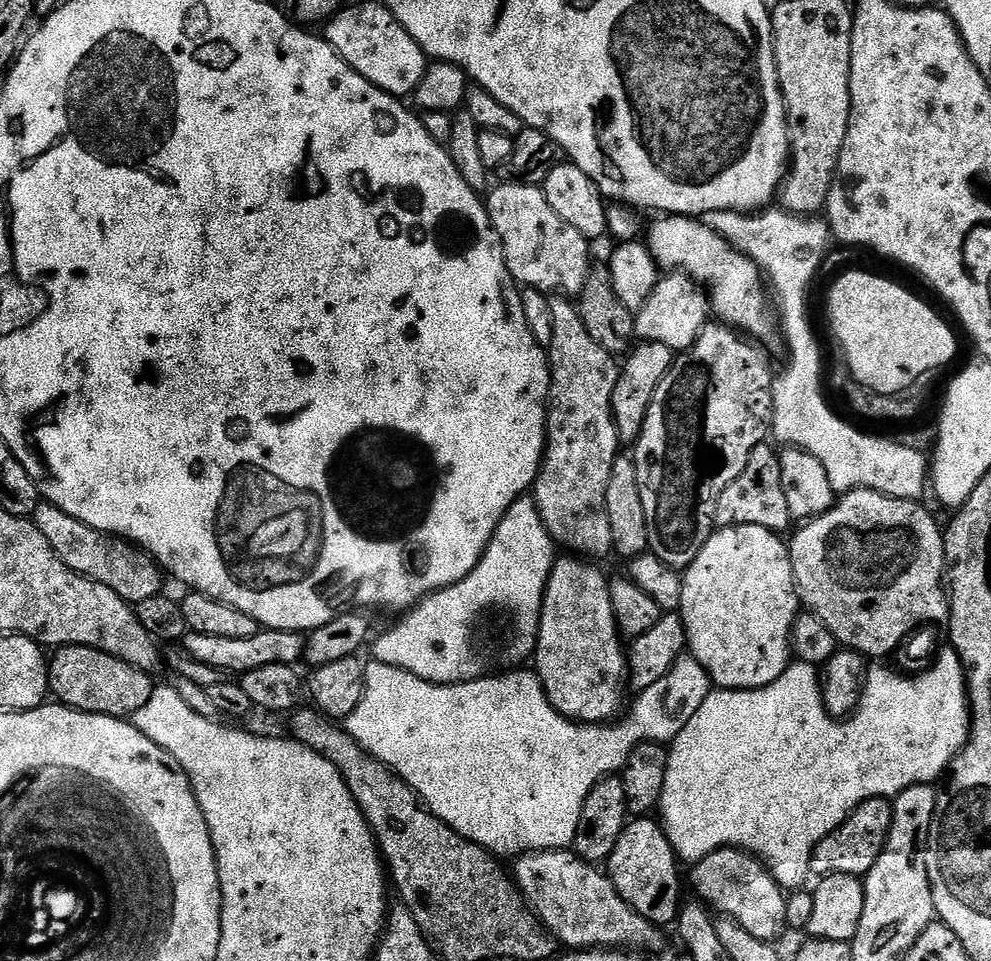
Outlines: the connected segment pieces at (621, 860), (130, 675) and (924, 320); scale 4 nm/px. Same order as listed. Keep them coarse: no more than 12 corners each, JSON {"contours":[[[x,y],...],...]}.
{"contours":[[[629,821],[606,861],[612,885],[654,925],[675,921],[678,858],[663,827]],[[86,646],[55,649],[51,695],[77,712],[130,718],[149,673]],[[848,272],[828,320],[852,371],[906,390],[956,356],[951,326],[910,289]]]}

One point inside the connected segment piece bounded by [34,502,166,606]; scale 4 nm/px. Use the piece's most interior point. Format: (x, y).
(129, 571)

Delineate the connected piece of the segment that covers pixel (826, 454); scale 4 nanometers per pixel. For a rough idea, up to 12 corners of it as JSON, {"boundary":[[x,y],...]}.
{"boundary":[[709,212],[760,267],[788,343],[771,435],[837,493],[920,500],[929,457],[851,428],[820,393],[808,283],[830,229],[812,216]]}

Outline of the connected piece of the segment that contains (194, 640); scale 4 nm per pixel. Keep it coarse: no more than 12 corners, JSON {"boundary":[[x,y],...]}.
{"boundary":[[188,632],[182,651],[225,674],[299,665],[303,632]]}

